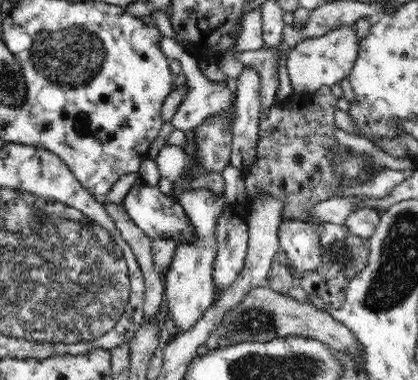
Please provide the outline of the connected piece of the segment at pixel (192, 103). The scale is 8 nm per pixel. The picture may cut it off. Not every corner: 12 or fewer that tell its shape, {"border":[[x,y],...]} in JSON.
{"border":[[171,38],[158,45],[178,60],[185,96],[171,120],[194,129],[227,112],[236,99],[234,80],[207,79],[196,58]]}

